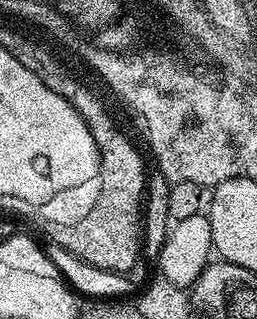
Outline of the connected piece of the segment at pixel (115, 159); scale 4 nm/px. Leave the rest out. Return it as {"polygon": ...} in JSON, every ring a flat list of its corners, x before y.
{"polygon":[[52,64,48,70,37,71,38,80,50,88,50,92,58,92,82,116,82,120,90,128,94,136,94,144,100,153,101,195,91,208,90,214,84,218,84,226,80,230,68,230,64,234,66,252,86,260,86,264,94,264,94,268,102,268,106,272,127,275,128,270,136,266,140,258,140,205,144,202,144,162,136,151,136,146,116,127,108,110,87,90,72,74,67,74,60,64]]}

